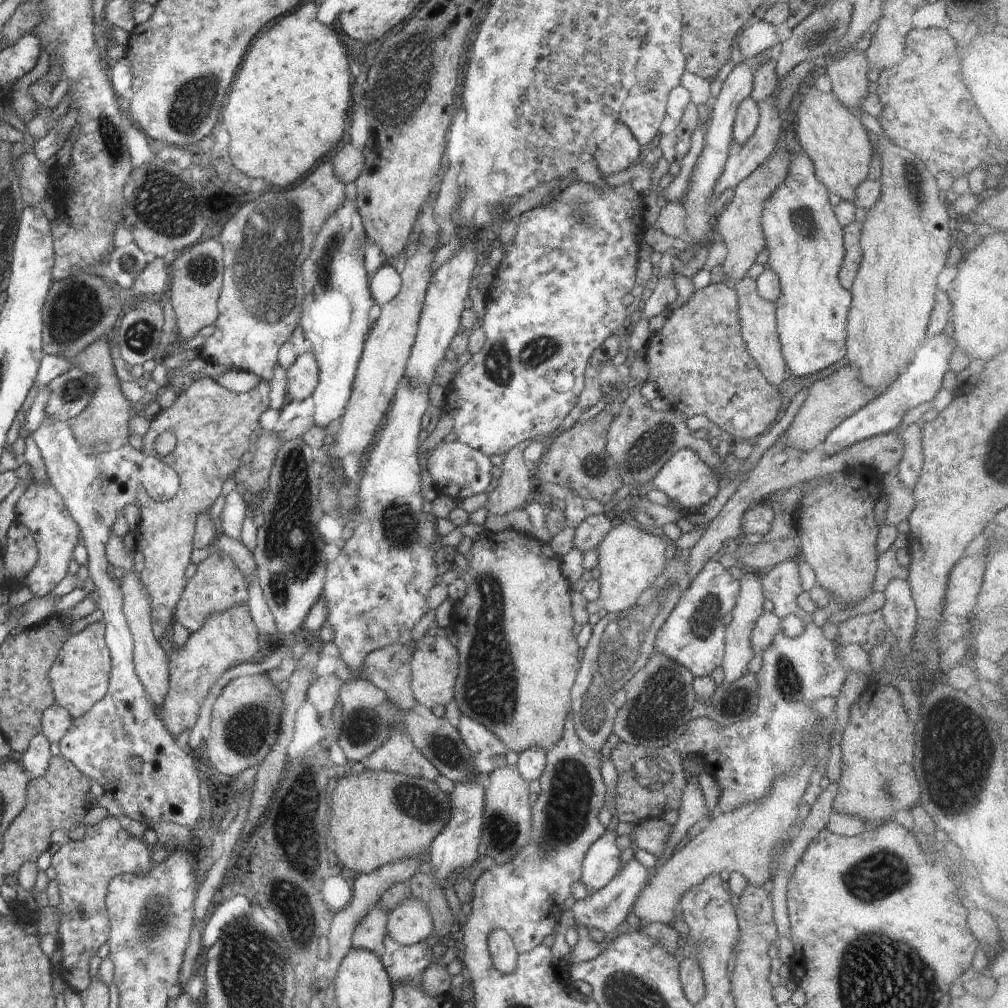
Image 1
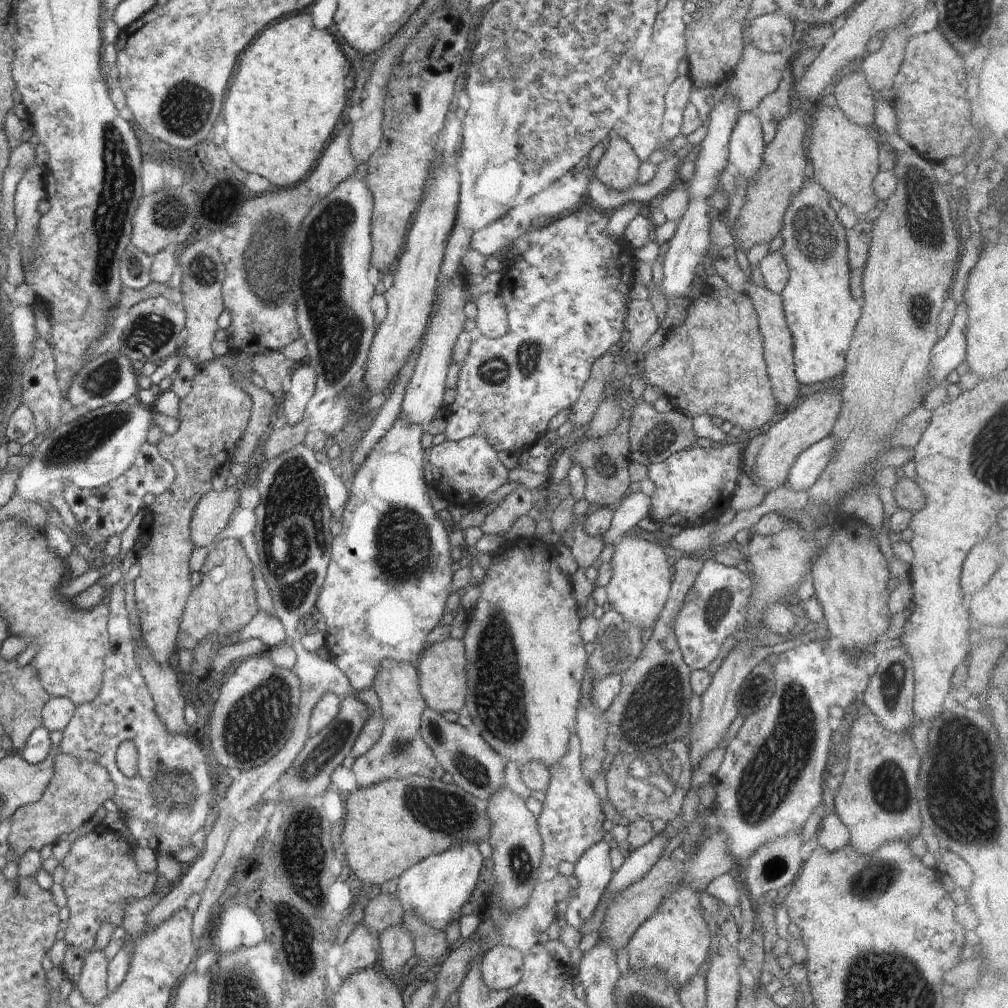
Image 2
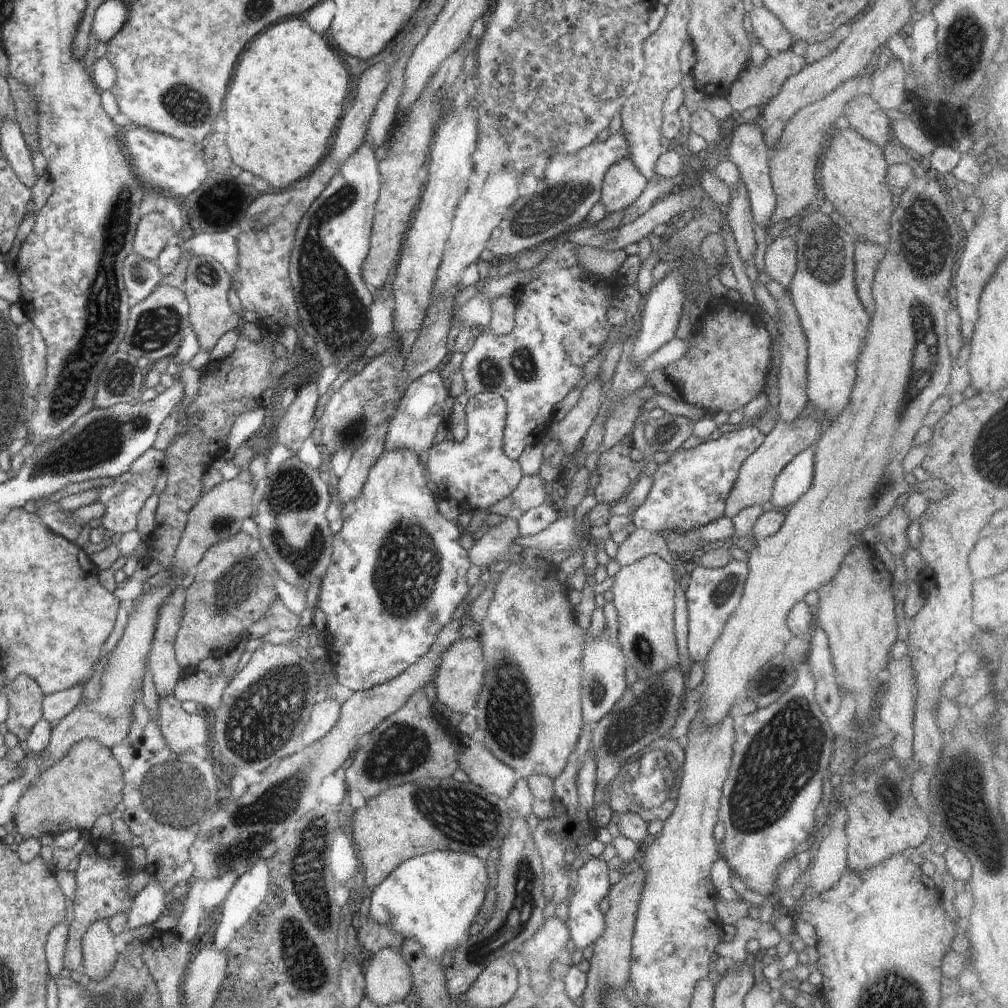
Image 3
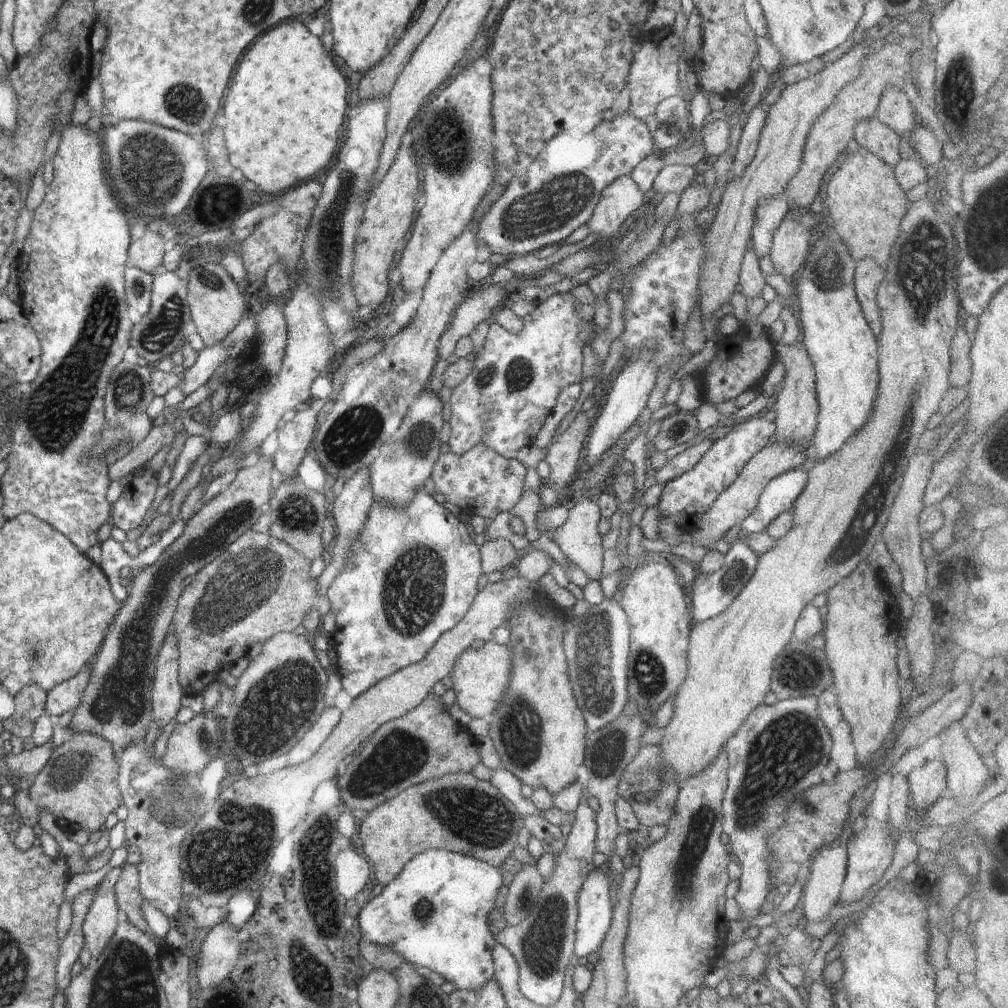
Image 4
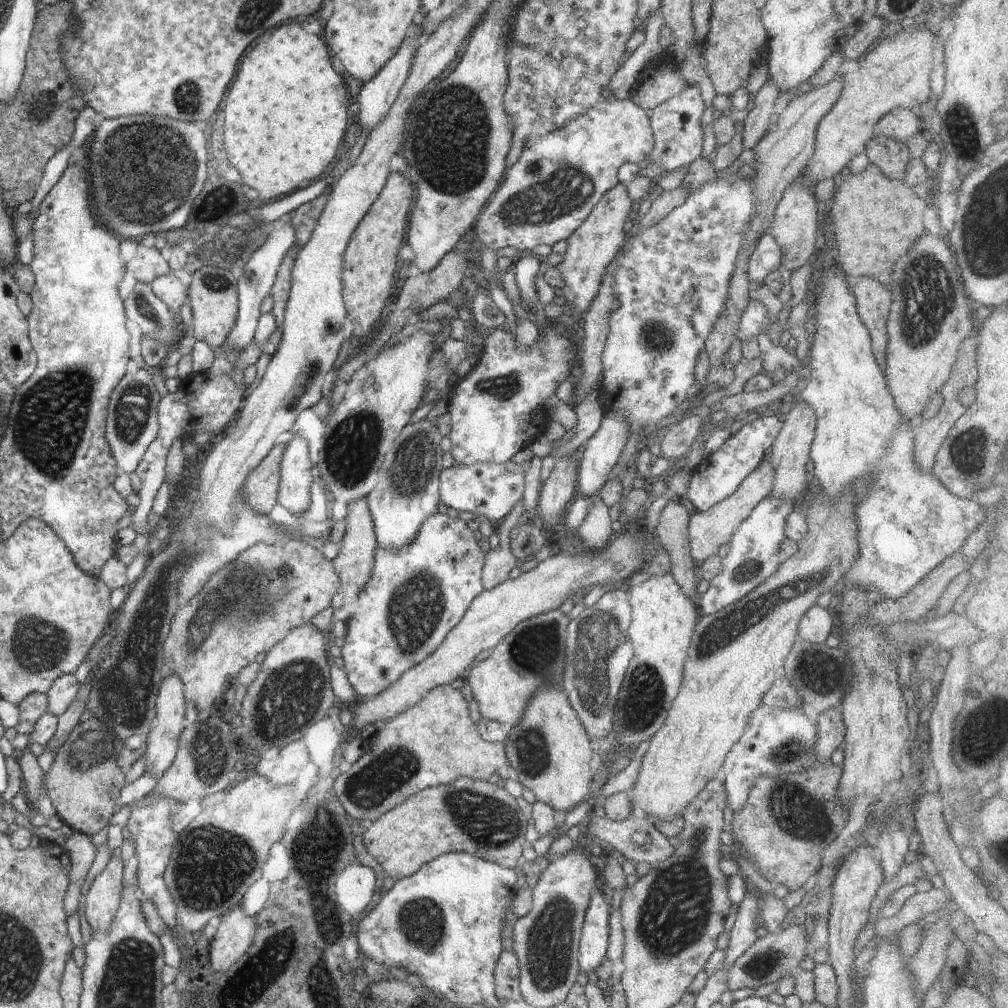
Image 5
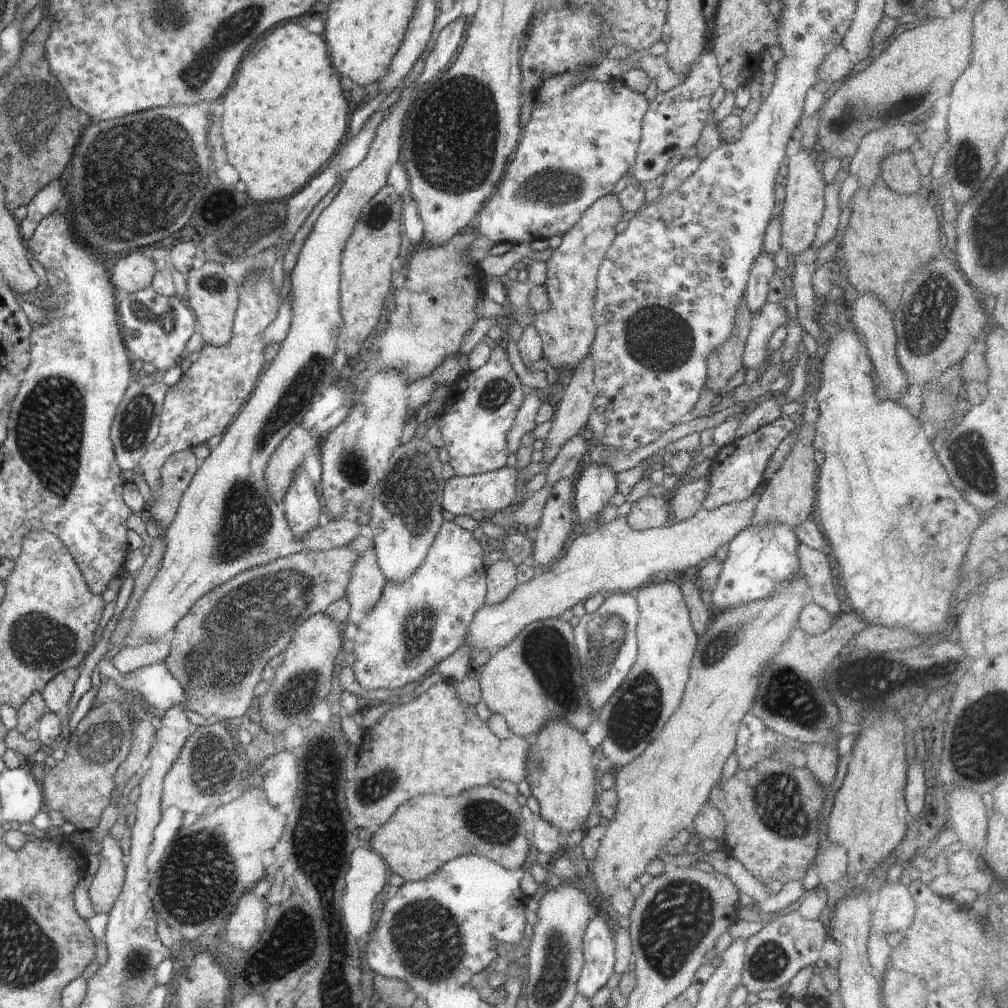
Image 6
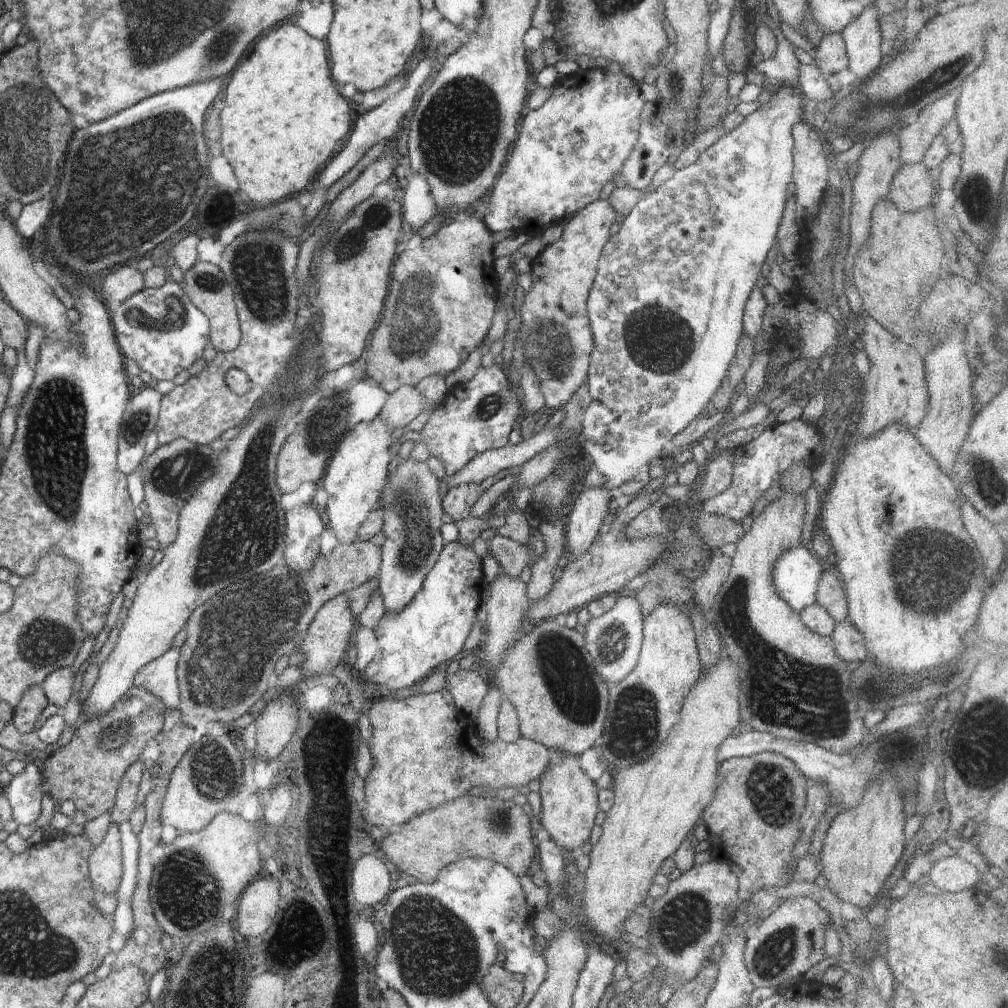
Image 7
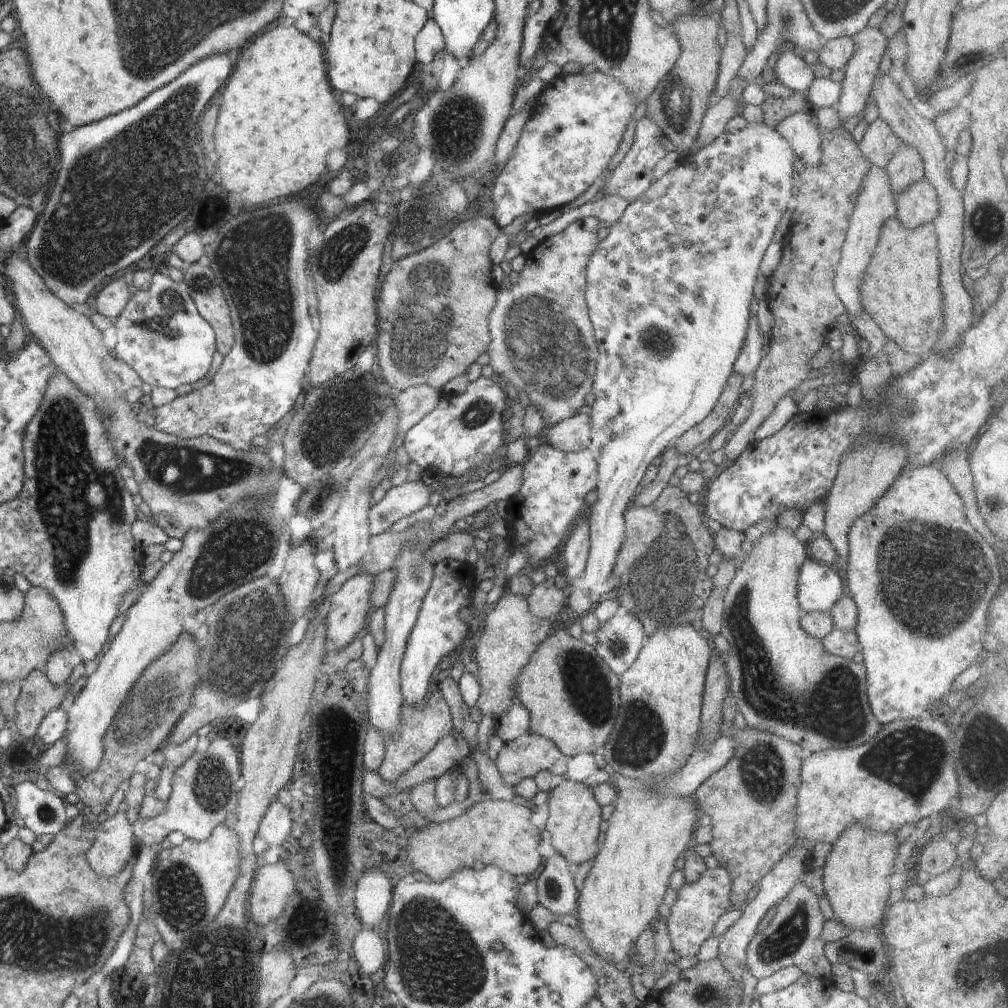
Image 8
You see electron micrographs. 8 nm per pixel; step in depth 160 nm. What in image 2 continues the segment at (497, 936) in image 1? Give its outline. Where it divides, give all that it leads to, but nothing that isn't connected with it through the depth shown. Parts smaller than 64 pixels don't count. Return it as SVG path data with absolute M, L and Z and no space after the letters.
M495 945L483 954L481 973L495 991L515 987L523 975L524 954L508 945Z

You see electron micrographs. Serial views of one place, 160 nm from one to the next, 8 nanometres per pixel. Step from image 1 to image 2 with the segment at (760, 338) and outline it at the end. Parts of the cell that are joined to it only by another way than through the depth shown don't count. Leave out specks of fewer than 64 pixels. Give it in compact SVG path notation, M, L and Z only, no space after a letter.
M748 283L746 296L751 300L758 317L758 326L763 338L764 360L766 361L767 373L771 382L771 389L778 404L786 408L794 402L798 394L799 380L796 378L793 365L793 338L786 324L783 309L782 295L769 291L766 287Z

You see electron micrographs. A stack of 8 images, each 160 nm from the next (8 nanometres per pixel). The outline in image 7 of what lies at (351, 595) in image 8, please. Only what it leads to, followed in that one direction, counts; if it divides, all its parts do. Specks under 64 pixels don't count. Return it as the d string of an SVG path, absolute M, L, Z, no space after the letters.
M347 593L332 598L318 610L314 621L310 624L308 636L304 638L299 650L300 654L304 656L299 668L304 670L305 675L320 674L323 676L338 665L342 660L342 656L344 656L344 652L347 652L352 629L356 621L357 617L354 616L354 612L350 608Z

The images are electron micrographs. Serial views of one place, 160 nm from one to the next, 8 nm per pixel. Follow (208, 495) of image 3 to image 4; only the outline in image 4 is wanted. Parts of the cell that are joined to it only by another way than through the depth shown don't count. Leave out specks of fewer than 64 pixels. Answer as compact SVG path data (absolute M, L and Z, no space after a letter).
M270 451L260 456L254 466L240 469L234 481L228 486L228 490L206 502L198 512L190 516L182 535L164 550L157 562L135 572L133 581L127 588L128 597L110 624L100 651L93 660L93 669L87 688L84 690L80 705L76 708L76 714L70 720L69 728L71 730L94 734L108 740L108 743L112 744L114 753L122 753L130 744L140 745L145 740L147 731L153 723L152 682L154 681L154 672L156 672L156 656L158 656L173 624L178 598L185 588L183 581L188 576L195 576L208 564L211 564L212 560L218 560L222 556L222 552L228 550L230 544L236 542L244 532L252 529L256 520L262 516L270 504L272 469L273 458Z

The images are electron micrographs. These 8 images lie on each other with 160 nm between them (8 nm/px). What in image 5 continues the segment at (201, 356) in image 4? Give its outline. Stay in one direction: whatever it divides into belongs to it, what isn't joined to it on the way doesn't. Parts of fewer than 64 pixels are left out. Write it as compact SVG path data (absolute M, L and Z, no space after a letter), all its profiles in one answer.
M286 215L274 222L272 232L269 233L263 245L251 254L248 262L242 264L242 275L237 279L237 293L239 296L238 316L234 328L226 337L224 344L219 347L234 351L243 351L254 338L258 318L260 318L260 304L266 296L271 294L275 278L284 260L285 254L291 249L295 242L295 230L290 221L290 215Z

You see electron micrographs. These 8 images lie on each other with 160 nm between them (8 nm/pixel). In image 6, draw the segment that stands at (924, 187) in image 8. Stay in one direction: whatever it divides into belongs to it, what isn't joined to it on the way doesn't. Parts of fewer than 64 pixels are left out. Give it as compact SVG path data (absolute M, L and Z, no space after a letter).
M910 150L896 151L885 156L881 162L880 176L898 194L909 195L922 192L921 174Z

